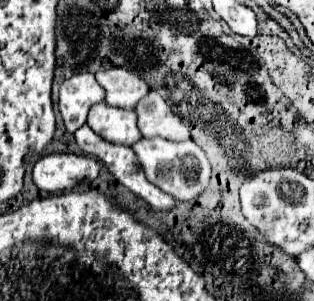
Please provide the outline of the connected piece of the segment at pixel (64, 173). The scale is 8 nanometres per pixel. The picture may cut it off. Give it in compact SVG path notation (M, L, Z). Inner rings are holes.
M50 153L36 161L32 179L40 191L54 193L54 189L72 189L78 183L92 183L100 173L100 165L92 157L74 153Z

